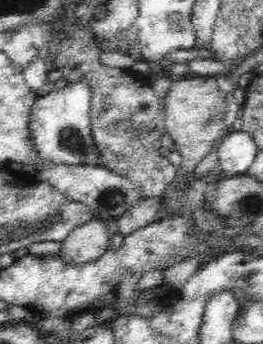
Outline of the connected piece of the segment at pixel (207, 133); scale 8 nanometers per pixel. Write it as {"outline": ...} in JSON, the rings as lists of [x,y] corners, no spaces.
{"outline":[[[197,75],[175,78],[164,100],[164,124],[166,133],[173,139],[171,149],[182,156],[176,177],[180,181],[194,172],[196,164],[209,154],[220,132],[226,128],[224,118],[228,112],[228,104],[226,94],[220,92],[214,77]]]}

